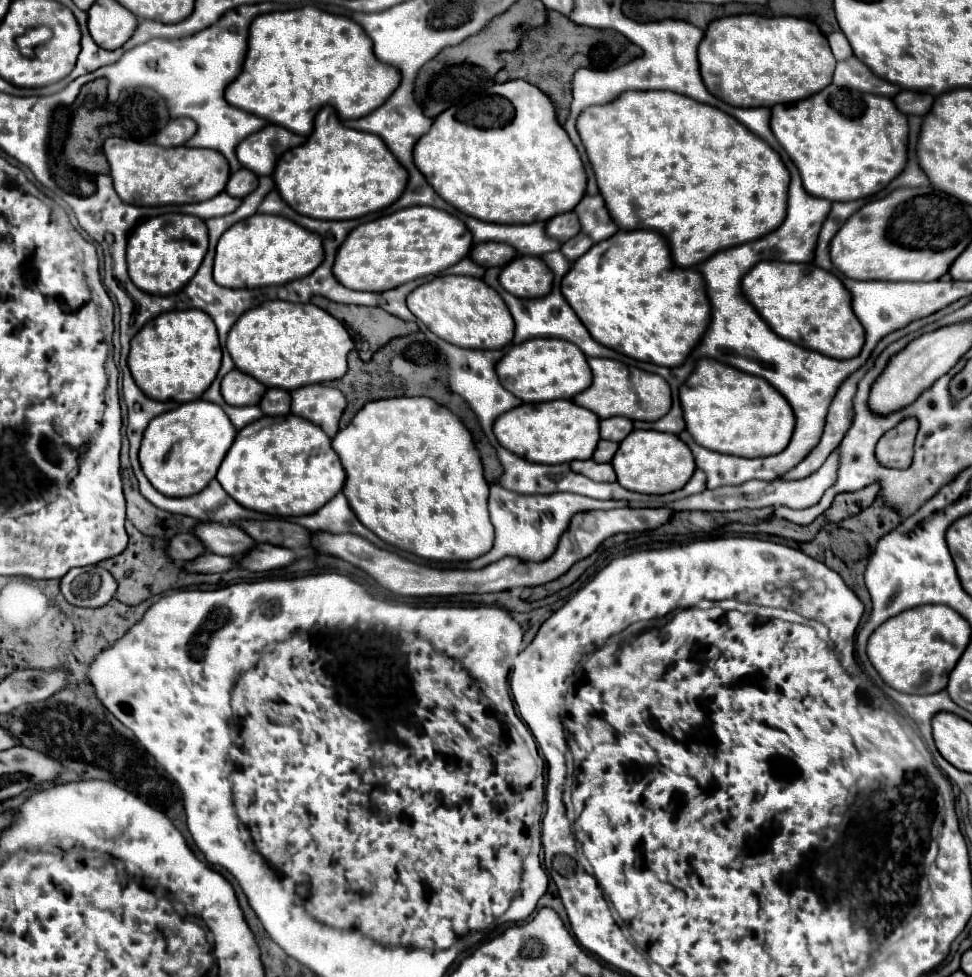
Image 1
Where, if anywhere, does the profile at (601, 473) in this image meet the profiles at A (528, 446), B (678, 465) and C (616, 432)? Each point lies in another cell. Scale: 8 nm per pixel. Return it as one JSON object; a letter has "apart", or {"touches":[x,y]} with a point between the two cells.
{"A":{"touches":[581,459]},"B":{"touches":[614,471]},"C":"apart"}

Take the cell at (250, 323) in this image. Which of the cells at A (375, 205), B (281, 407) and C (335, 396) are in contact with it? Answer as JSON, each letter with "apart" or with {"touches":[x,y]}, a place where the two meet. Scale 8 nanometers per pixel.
{"A":"apart","B":{"touches":[279,387]},"C":{"touches":[309,384]}}

